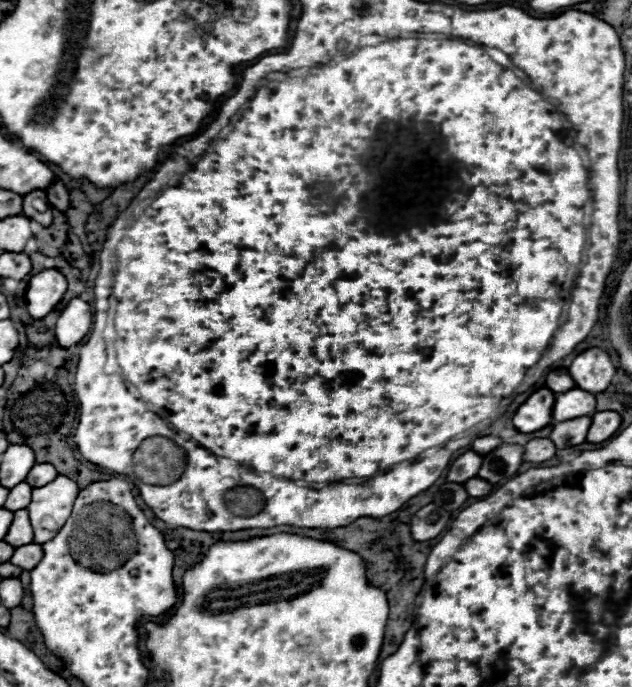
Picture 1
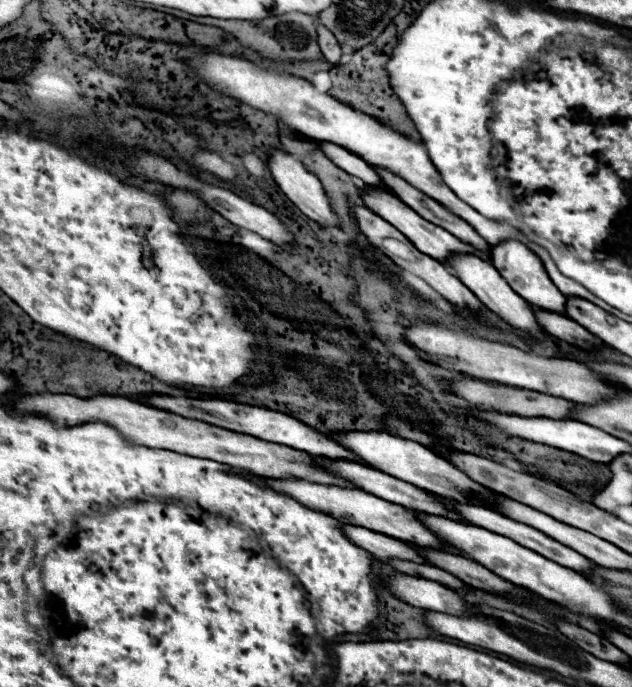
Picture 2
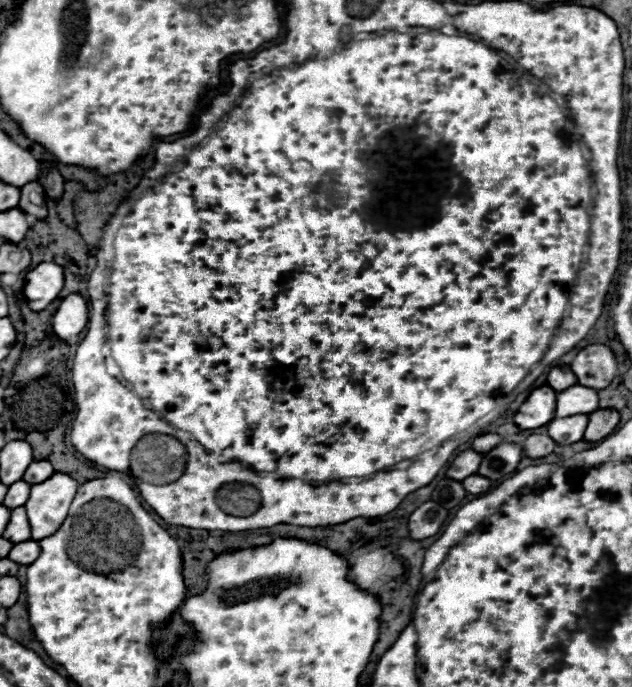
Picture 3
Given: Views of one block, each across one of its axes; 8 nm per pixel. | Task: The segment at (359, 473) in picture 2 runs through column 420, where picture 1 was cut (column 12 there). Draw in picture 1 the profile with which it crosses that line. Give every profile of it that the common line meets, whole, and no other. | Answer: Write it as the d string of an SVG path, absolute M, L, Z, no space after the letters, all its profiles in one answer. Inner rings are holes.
M22 482L22 484L18 484L16 488L10 490L4 508L8 508L10 512L16 512L20 508L28 508L30 498L32 498L32 486L28 486L26 482Z

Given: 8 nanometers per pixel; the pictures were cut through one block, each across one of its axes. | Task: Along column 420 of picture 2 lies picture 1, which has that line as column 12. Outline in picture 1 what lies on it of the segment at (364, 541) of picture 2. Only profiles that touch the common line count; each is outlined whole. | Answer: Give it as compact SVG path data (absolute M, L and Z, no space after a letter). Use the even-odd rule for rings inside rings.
M26 544L26 546L16 548L14 556L10 560L12 560L12 564L30 572L32 568L36 568L36 564L42 560L42 556L44 556L44 552L42 552L40 544Z

